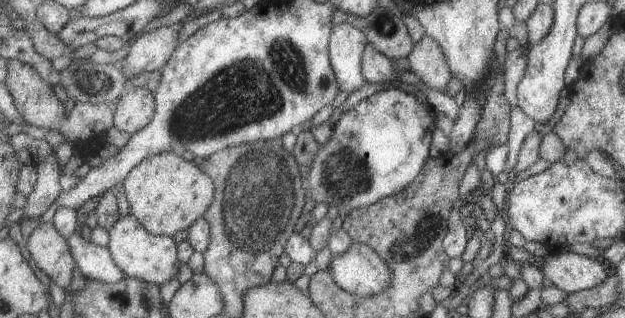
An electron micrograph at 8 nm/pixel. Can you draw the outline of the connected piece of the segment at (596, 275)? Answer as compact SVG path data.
M555 252L544 258L545 263L540 270L547 276L553 285L566 294L577 293L601 285L608 278L605 272L606 263L601 259L587 258L574 253Z

